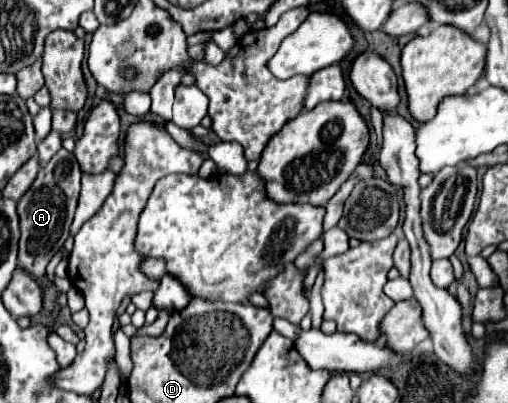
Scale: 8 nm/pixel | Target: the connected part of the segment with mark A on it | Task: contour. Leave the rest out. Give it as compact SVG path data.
M60 149L38 173L24 197L18 199L16 211L20 217L20 241L18 241L18 269L24 269L36 281L46 273L46 267L60 245L68 239L68 229L74 219L76 203L80 195L80 165L74 153Z

